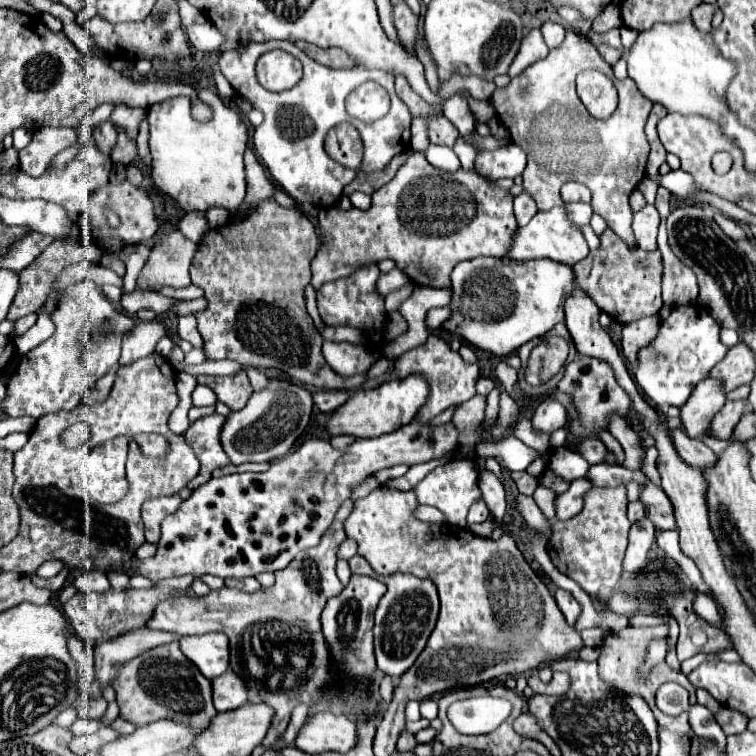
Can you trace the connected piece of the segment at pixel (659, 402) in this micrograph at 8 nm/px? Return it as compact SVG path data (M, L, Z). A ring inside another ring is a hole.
M684 304L672 308L662 320L658 336L640 350L634 378L644 394L658 406L684 406L692 390L704 380L710 370L726 356L728 348L720 342L720 324L700 304Z

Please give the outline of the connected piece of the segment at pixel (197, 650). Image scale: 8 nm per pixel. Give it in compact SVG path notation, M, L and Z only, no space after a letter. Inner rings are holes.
M210 632L202 636L184 636L180 640L180 646L182 646L182 652L210 680L230 670L230 642L222 632Z

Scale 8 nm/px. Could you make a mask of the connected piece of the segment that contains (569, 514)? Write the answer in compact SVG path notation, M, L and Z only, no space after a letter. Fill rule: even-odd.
M576 478L570 482L570 488L556 498L556 518L558 520L568 520L574 518L582 510L584 494L592 488L592 482L588 478Z

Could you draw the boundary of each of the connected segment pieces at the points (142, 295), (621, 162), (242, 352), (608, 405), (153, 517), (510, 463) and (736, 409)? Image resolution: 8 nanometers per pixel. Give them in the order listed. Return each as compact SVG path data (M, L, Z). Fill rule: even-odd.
M134 290L130 294L122 294L122 310L126 316L136 316L138 310L142 308L148 308L148 310L154 310L156 314L162 314L162 312L168 312L168 308L172 306L172 298L166 298L162 294L156 294L156 292L150 292L150 290Z
M568 28L566 38L558 48L550 50L544 60L528 66L520 76L512 78L510 88L496 88L490 102L496 108L500 122L510 130L512 142L528 156L522 174L524 190L532 194L538 210L550 210L562 202L560 186L564 182L580 182L592 190L594 212L634 248L636 240L630 228L632 210L628 196L644 178L644 166L650 152L644 124L652 110L652 102L638 92L634 80L618 80L612 66L600 56L590 40ZM588 68L604 72L618 90L618 108L606 120L592 118L576 94L576 76Z
M266 198L248 210L242 218L230 218L218 228L210 228L196 250L192 260L192 284L204 290L208 302L206 310L196 312L198 332L204 340L208 360L232 358L252 368L276 368L306 386L322 390L352 390L366 382L364 374L344 378L332 368L326 368L322 356L322 336L316 332L312 318L306 312L304 288L310 284L310 262L318 252L318 238L314 224L298 210L284 208L276 200Z
M576 358L574 362L570 362L564 368L564 378L560 380L558 390L574 394L574 402L576 402L576 408L578 408L578 414L580 414L578 420L568 418L570 432L574 436L580 436L580 438L596 436L598 428L606 428L606 418L608 418L610 412L618 412L624 418L630 414L630 398L628 398L628 394L618 386L612 368L602 360Z
M166 496L166 498L152 498L142 504L142 518L146 526L146 540L156 544L160 538L160 522L178 510L178 504L182 500L178 496Z
M510 434L497 441L482 441L476 446L476 453L484 459L504 458L506 466L511 471L526 470L530 466L530 462L536 458L536 450L532 450L530 446L524 446L524 442L520 442L518 438L514 438Z
M728 400L724 404L724 408L712 420L712 434L716 438L720 438L720 440L730 438L730 434L736 428L736 424L740 422L746 406L748 406L746 400Z

